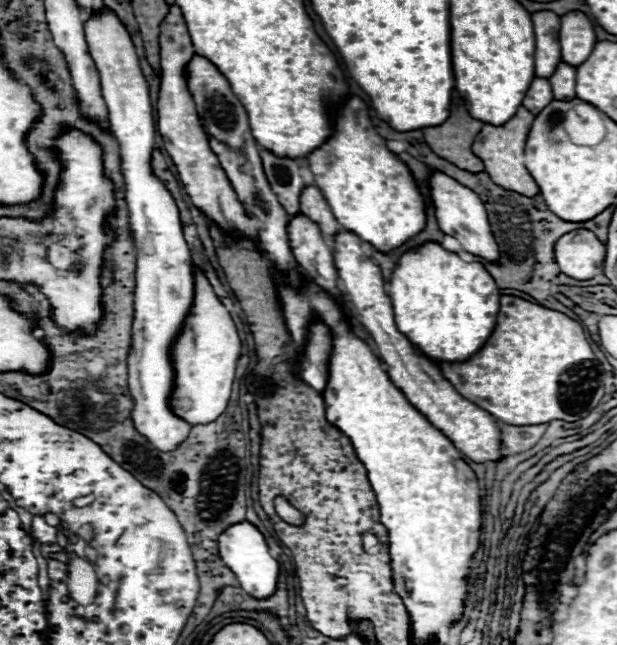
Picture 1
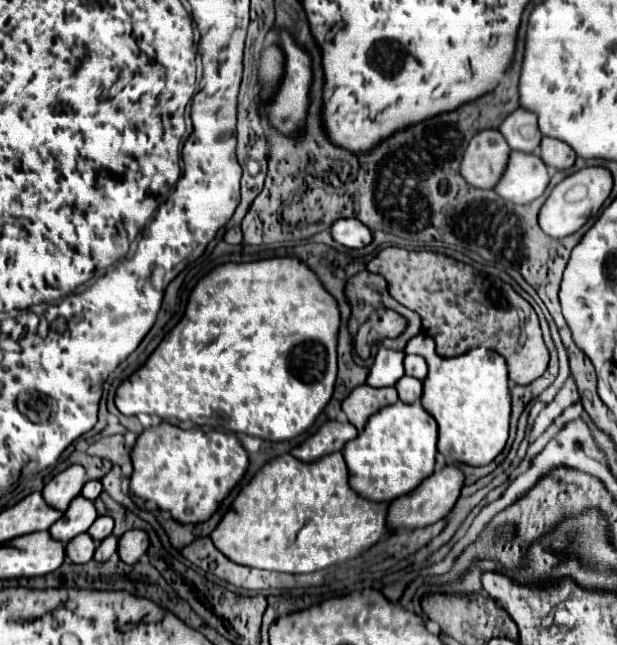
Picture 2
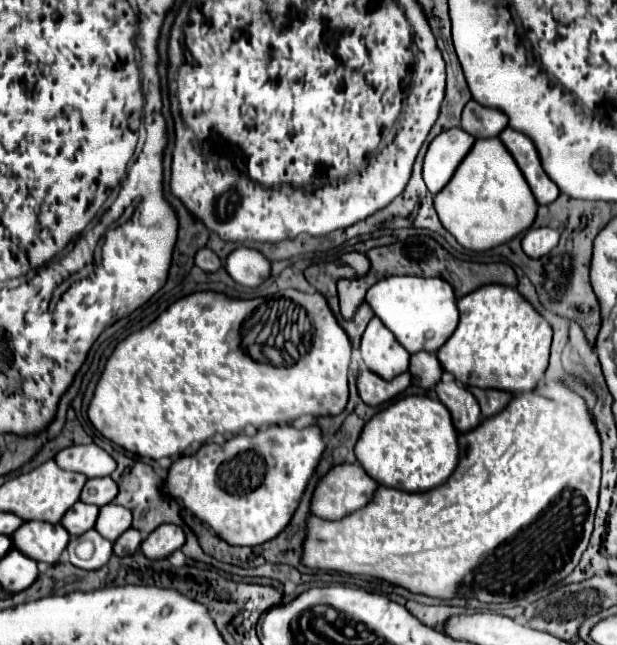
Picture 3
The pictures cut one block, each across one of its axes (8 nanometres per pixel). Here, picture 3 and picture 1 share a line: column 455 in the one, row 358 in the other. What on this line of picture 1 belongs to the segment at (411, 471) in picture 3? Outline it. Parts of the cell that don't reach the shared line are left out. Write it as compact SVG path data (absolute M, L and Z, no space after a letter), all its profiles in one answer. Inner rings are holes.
M436 242L402 254L388 294L398 330L432 362L464 362L490 338L500 310L500 290L480 262L464 262Z

